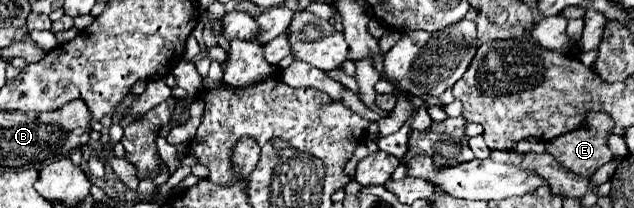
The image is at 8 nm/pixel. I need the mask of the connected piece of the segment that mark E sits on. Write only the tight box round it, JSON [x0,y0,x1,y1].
[545,112,615,176]

